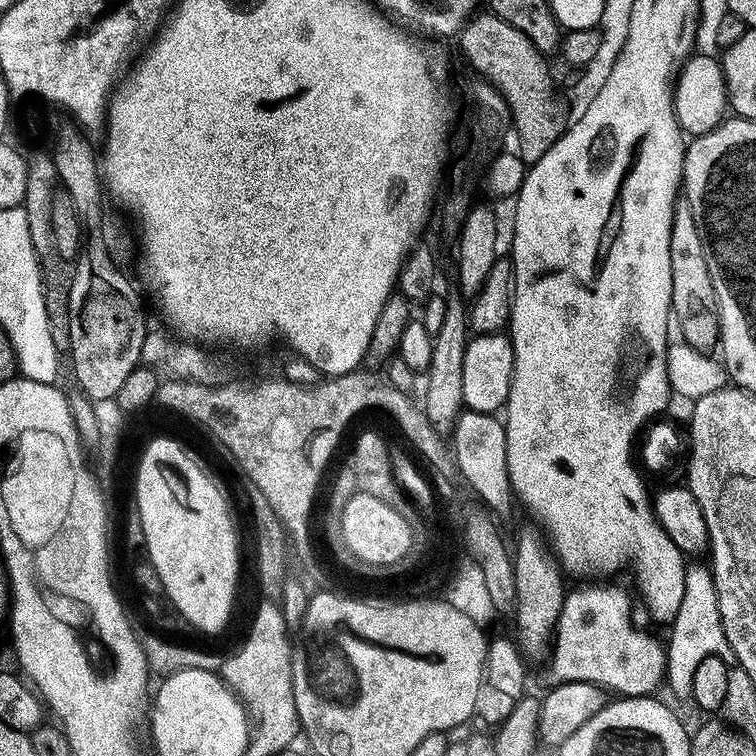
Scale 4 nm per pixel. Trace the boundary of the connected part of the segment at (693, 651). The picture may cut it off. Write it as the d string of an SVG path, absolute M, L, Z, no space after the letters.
M689 563L685 567L682 603L669 628L670 636L665 645L665 683L676 697L684 700L691 697L695 671L704 658L718 656L730 666L736 664L734 652L722 626L717 588L714 586L711 569L705 563Z

